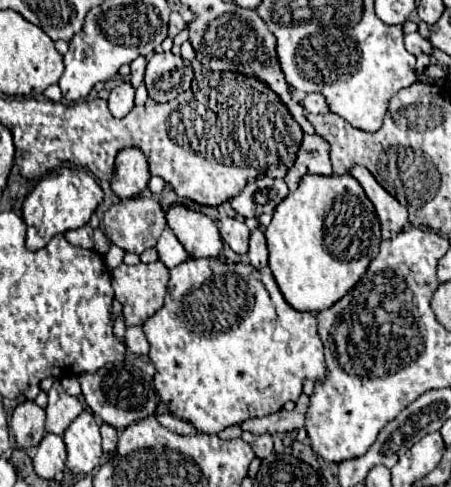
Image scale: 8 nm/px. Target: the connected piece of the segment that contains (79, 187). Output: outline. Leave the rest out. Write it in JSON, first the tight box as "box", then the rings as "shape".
{"box":[23,168,103,248],"shape":[[[85,168],[53,170],[33,188],[33,192],[23,202],[23,220],[27,224],[27,248],[45,248],[55,234],[63,234],[67,230],[85,226],[101,202],[103,190],[97,184],[97,180],[87,174]]]}

